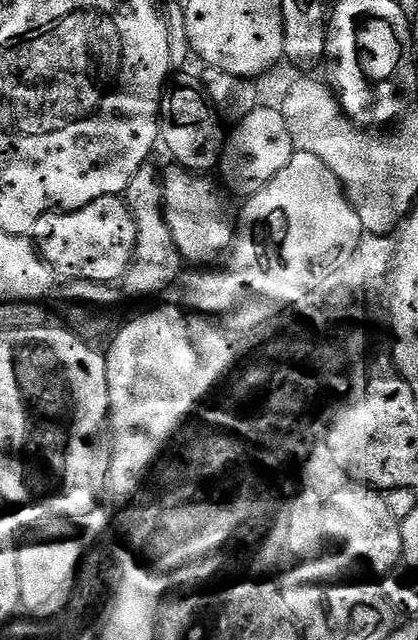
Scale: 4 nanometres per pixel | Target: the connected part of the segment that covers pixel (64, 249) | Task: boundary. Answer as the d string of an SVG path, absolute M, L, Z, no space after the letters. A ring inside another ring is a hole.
M106 196L76 212L56 210L37 218L31 236L43 259L60 277L114 285L122 281L137 246L137 226L123 196Z

